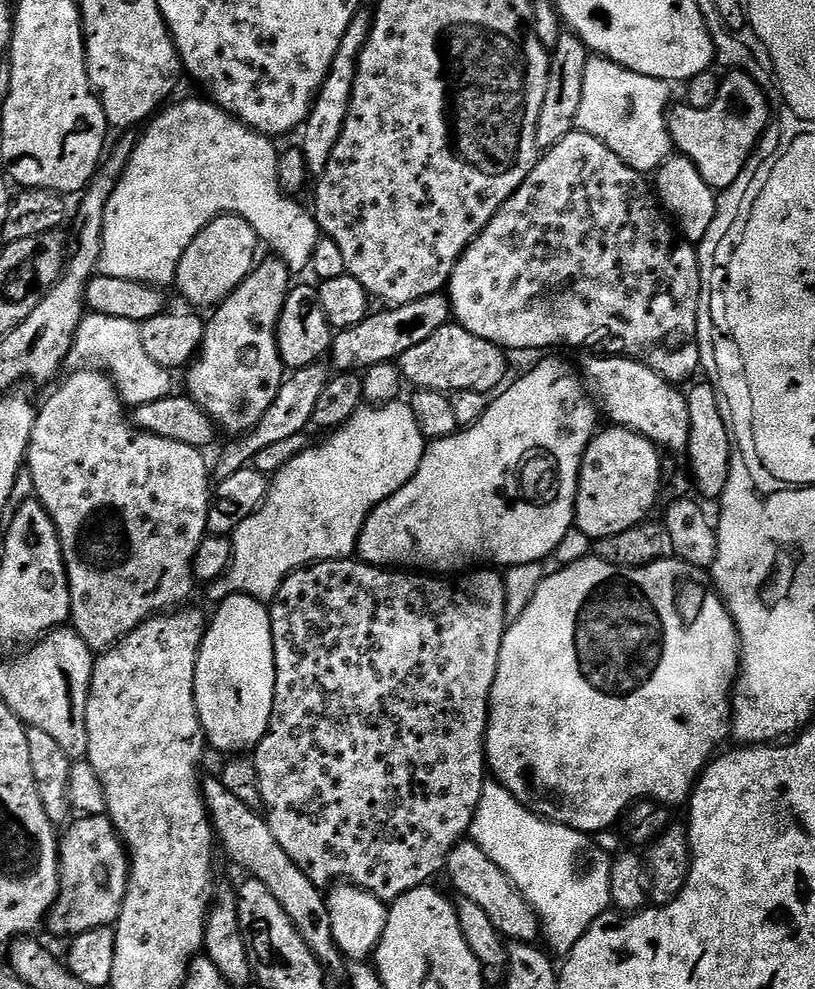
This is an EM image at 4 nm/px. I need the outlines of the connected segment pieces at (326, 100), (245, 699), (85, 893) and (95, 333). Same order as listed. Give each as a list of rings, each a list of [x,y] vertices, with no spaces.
[[[361,10],[350,22],[350,26],[342,38],[342,46],[338,46],[338,54],[334,54],[330,74],[326,74],[326,82],[322,82],[310,114],[302,125],[298,147],[304,153],[304,162],[308,165],[309,177],[319,178],[324,173],[326,162],[330,162],[330,154],[334,150],[334,146],[338,146],[338,138],[342,136],[342,126],[346,124],[346,114],[350,110],[354,78],[358,74],[358,58],[366,46],[366,38],[370,38],[372,18],[371,11]]]
[[[230,594],[215,605],[216,613],[210,616],[204,641],[196,655],[194,694],[196,709],[200,715],[200,726],[204,729],[207,743],[223,754],[244,754],[255,749],[266,734],[270,714],[274,710],[274,686],[276,685],[276,663],[272,641],[272,613],[261,601],[252,596]]]
[[[81,815],[63,829],[58,840],[60,853],[60,894],[46,928],[56,936],[75,938],[91,928],[115,925],[128,893],[130,856],[107,815]]]
[[[89,311],[81,320],[76,331],[70,360],[73,365],[76,363],[76,366],[83,366],[88,370],[99,370],[108,375],[116,385],[116,392],[121,400],[128,406],[158,402],[158,398],[166,398],[173,395],[174,392],[174,388],[172,388],[173,373],[167,368],[158,366],[158,362],[154,362],[154,358],[150,358],[150,354],[146,354],[146,346],[142,346],[140,325],[126,322],[126,318],[106,318],[106,314]]]

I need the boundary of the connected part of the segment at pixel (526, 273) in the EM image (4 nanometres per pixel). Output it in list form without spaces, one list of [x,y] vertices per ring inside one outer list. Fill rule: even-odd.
[[[582,131],[571,132],[566,138],[562,138],[562,142],[558,142],[558,146],[547,149],[537,159],[532,173],[526,178],[526,182],[522,182],[522,186],[518,186],[516,193],[498,210],[498,214],[494,214],[494,218],[490,218],[490,222],[482,230],[482,234],[478,234],[478,238],[474,238],[474,242],[460,256],[460,260],[454,266],[452,276],[448,280],[446,295],[449,304],[452,305],[452,315],[455,323],[461,324],[466,330],[470,330],[470,334],[474,334],[478,338],[486,338],[486,342],[497,344],[498,347],[505,350],[511,348],[597,348],[597,353],[606,356],[627,356],[629,360],[637,360],[639,364],[646,365],[650,370],[654,370],[662,378],[669,380],[673,386],[684,386],[693,379],[691,378],[695,372],[701,371],[700,367],[700,337],[702,335],[702,313],[700,310],[700,302],[702,293],[700,291],[700,258],[697,249],[689,240],[685,240],[679,231],[674,227],[671,219],[666,215],[663,208],[660,207],[653,189],[650,187],[641,173],[636,172],[630,166],[626,166],[626,162],[622,162],[622,158],[618,158],[618,154],[614,154],[614,150],[610,150],[598,138],[594,138],[590,134]]]

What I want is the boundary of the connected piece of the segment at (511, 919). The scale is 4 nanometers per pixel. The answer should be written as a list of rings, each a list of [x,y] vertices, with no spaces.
[[[465,838],[454,846],[454,850],[448,855],[446,876],[452,879],[453,886],[461,892],[459,895],[463,899],[474,902],[478,910],[486,913],[486,918],[494,922],[505,941],[530,944],[541,939],[542,925],[539,916],[524,901],[524,895],[515,888],[509,876],[476,845],[475,840]]]

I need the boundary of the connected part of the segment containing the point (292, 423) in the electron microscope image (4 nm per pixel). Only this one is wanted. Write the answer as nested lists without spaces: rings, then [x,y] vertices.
[[[317,362],[305,368],[295,369],[278,390],[278,398],[274,398],[270,410],[266,410],[266,414],[262,414],[262,422],[258,422],[258,426],[254,426],[243,436],[228,442],[232,444],[225,446],[224,453],[217,458],[216,464],[214,460],[215,479],[217,481],[225,480],[230,478],[230,474],[249,467],[253,458],[265,446],[277,444],[285,438],[294,438],[301,435],[305,431],[304,427],[309,427],[312,424],[314,406],[318,406],[318,397],[322,395],[322,390],[326,390],[326,382],[329,379],[330,368],[324,362]]]

